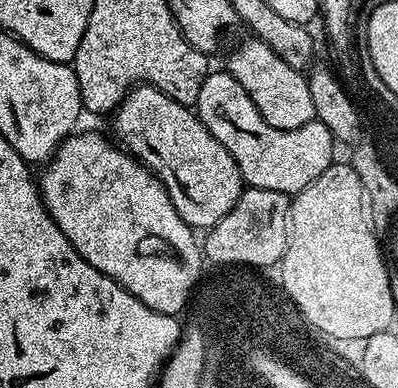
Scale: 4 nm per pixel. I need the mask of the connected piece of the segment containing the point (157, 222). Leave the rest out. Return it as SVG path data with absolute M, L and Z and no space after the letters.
M75 131L68 139L54 151L52 159L41 169L42 180L40 176L40 191L44 206L50 211L50 216L56 222L56 226L60 226L60 230L64 234L64 238L68 238L68 242L72 242L74 249L80 254L80 258L84 258L84 262L88 262L96 270L100 270L100 274L104 274L108 278L115 280L126 292L131 292L136 299L144 302L144 306L148 306L154 312L160 314L168 314L169 316L178 316L181 308L190 300L190 291L198 284L198 279L202 276L202 264L204 265L204 252L200 247L200 240L196 237L195 229L184 222L184 218L180 218L180 214L176 214L176 206L172 206L172 198L168 198L168 190L160 182L160 178L155 176L141 160L135 160L129 152L123 150L113 139L101 136L98 132L82 132Z

